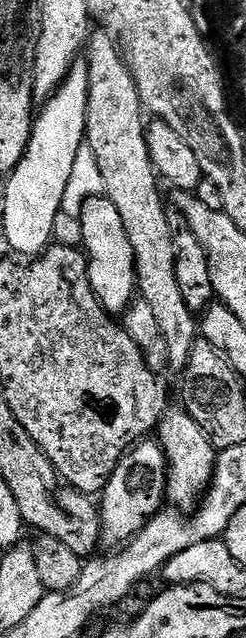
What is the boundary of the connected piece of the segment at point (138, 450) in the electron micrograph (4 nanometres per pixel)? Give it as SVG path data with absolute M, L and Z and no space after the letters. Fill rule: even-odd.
M153 440L136 443L115 466L99 500L102 536L100 547L117 550L143 530L143 526L162 511L167 492L167 458Z

